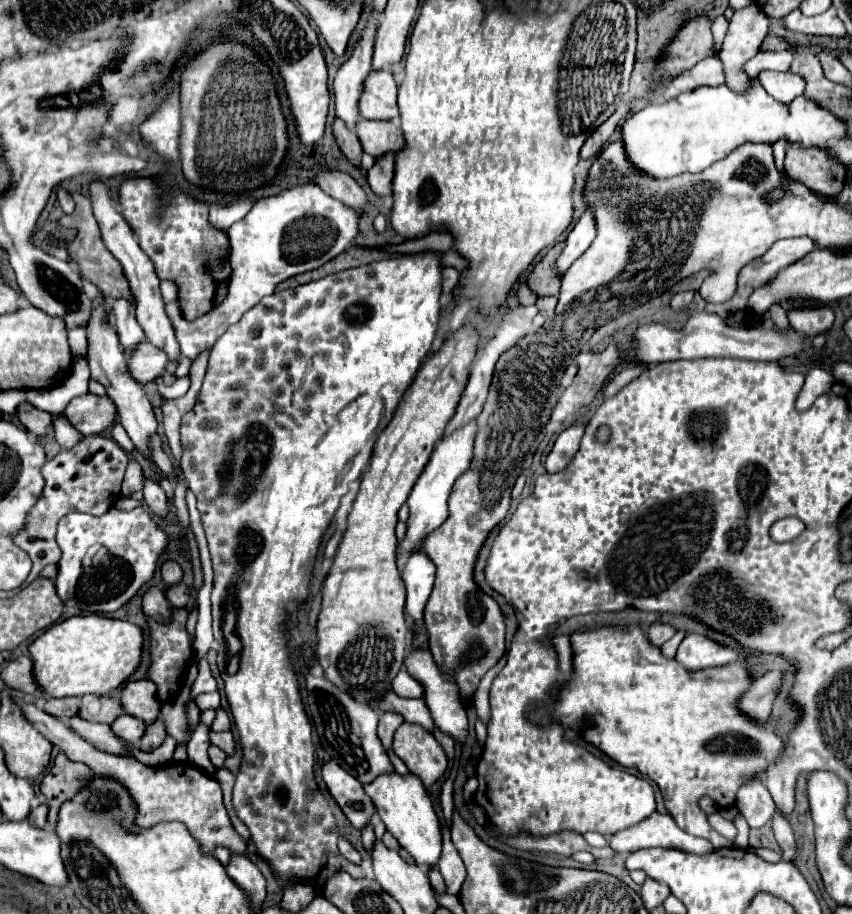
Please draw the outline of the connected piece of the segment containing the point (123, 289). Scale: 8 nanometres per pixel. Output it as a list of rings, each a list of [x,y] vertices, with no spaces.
[[[73,194],[73,200],[75,200],[75,210],[73,214],[69,216],[63,216],[59,222],[65,224],[65,226],[73,226],[77,228],[77,238],[71,242],[69,246],[69,254],[71,258],[75,260],[77,268],[79,268],[79,274],[83,278],[87,278],[89,282],[93,282],[99,292],[107,298],[125,298],[127,302],[135,304],[133,300],[133,294],[129,290],[129,282],[123,274],[123,268],[121,264],[115,260],[115,256],[103,246],[103,240],[101,240],[101,232],[99,232],[99,226],[95,222],[95,216],[93,216],[93,210],[91,210],[91,200],[87,196],[81,196],[81,194]]]

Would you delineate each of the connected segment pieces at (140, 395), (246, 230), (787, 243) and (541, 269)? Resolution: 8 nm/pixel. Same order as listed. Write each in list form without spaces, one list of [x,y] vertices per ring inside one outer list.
[[[95,298],[93,300],[93,320],[89,320],[89,328],[87,328],[87,340],[89,340],[89,368],[91,368],[91,378],[101,382],[107,390],[107,396],[113,400],[115,408],[117,408],[117,416],[119,422],[123,424],[123,428],[127,430],[129,438],[135,442],[135,448],[149,458],[145,452],[145,436],[149,436],[149,432],[157,432],[157,420],[153,414],[153,408],[143,392],[143,388],[129,376],[127,364],[125,364],[125,354],[121,352],[119,340],[117,340],[117,332],[107,324],[107,314],[103,310],[103,298]]]
[[[307,184],[293,190],[285,190],[277,196],[259,200],[249,214],[235,222],[227,236],[231,244],[231,278],[227,284],[227,294],[219,304],[213,304],[209,312],[195,320],[185,320],[179,302],[167,304],[167,314],[175,328],[181,354],[195,360],[199,354],[209,352],[217,338],[235,324],[249,308],[253,308],[263,296],[273,294],[275,286],[291,276],[307,270],[315,270],[329,262],[333,256],[341,254],[353,244],[357,236],[359,212],[345,208],[339,200],[329,198],[319,186]]]
[[[807,236],[799,238],[785,238],[777,240],[761,258],[749,262],[739,272],[739,286],[735,296],[725,304],[707,304],[707,312],[717,312],[721,318],[727,318],[729,314],[743,310],[747,306],[749,296],[755,288],[765,284],[769,278],[775,278],[779,270],[787,268],[789,264],[801,260],[815,248],[815,242]]]
[[[557,242],[553,248],[549,248],[549,252],[541,258],[541,262],[537,262],[533,270],[527,274],[527,284],[537,296],[551,296],[551,294],[557,296],[561,278],[553,272],[553,260],[561,254],[561,248],[563,242]]]

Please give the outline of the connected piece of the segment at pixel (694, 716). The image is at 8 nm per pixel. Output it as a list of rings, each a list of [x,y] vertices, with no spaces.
[[[623,624],[623,626],[605,626],[605,628],[597,628],[597,630],[591,630],[591,632],[581,632],[581,634],[573,634],[571,636],[571,644],[573,644],[573,664],[575,664],[575,670],[573,670],[573,678],[569,680],[569,684],[565,686],[565,690],[561,692],[561,700],[553,706],[535,706],[531,710],[531,720],[533,722],[539,722],[539,724],[547,724],[547,722],[553,722],[555,716],[565,724],[565,726],[571,726],[575,728],[587,742],[591,742],[593,746],[597,746],[599,750],[603,750],[611,760],[619,762],[621,766],[627,766],[627,768],[635,768],[639,770],[643,776],[651,778],[657,782],[657,786],[661,788],[661,794],[663,794],[663,800],[665,800],[665,808],[667,812],[673,816],[673,820],[677,822],[679,828],[683,828],[685,832],[689,834],[695,834],[695,836],[701,836],[701,838],[707,838],[713,848],[725,848],[725,846],[731,846],[731,842],[721,836],[719,832],[711,830],[709,822],[705,820],[707,816],[703,814],[703,810],[699,808],[699,800],[703,796],[709,796],[713,798],[721,808],[727,808],[735,802],[735,794],[737,790],[747,784],[749,780],[753,780],[753,776],[763,776],[769,768],[769,764],[773,764],[777,760],[777,756],[783,754],[783,740],[781,736],[777,734],[777,726],[775,722],[767,720],[765,724],[757,724],[755,720],[751,720],[745,712],[741,712],[741,708],[737,708],[737,700],[749,690],[749,686],[753,684],[753,676],[751,672],[747,670],[747,654],[751,652],[749,648],[743,648],[743,652],[737,656],[735,662],[731,664],[725,664],[725,666],[717,666],[717,668],[705,668],[705,670],[695,670],[695,672],[687,672],[677,660],[671,660],[671,658],[665,658],[661,654],[661,648],[659,646],[653,646],[647,638],[647,634],[641,630],[639,624]]]

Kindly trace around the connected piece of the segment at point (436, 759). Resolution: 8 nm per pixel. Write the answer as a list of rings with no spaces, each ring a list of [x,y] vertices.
[[[403,722],[393,740],[395,754],[407,764],[409,772],[417,774],[429,788],[447,768],[447,754],[441,744],[419,724]]]

